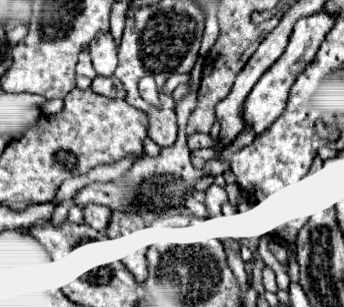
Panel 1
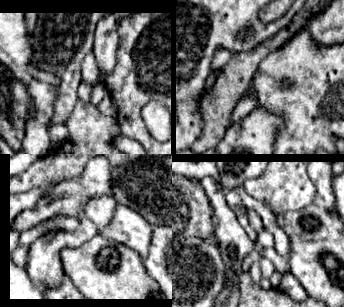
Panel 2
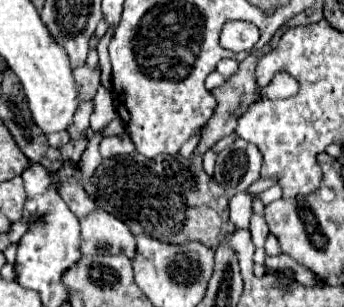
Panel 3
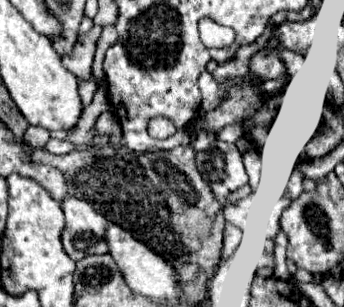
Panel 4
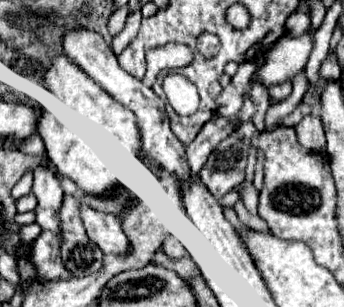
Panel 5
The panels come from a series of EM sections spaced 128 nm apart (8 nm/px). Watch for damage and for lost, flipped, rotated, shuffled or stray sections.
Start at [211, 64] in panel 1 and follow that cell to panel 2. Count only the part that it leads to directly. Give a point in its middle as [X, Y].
[219, 104]

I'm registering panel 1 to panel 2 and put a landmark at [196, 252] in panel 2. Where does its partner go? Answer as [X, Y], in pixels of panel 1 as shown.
[199, 251]

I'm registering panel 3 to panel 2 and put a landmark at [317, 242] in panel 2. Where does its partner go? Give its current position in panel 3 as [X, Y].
[318, 234]

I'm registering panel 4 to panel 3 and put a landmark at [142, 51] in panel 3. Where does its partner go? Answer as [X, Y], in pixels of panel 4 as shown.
[131, 48]

